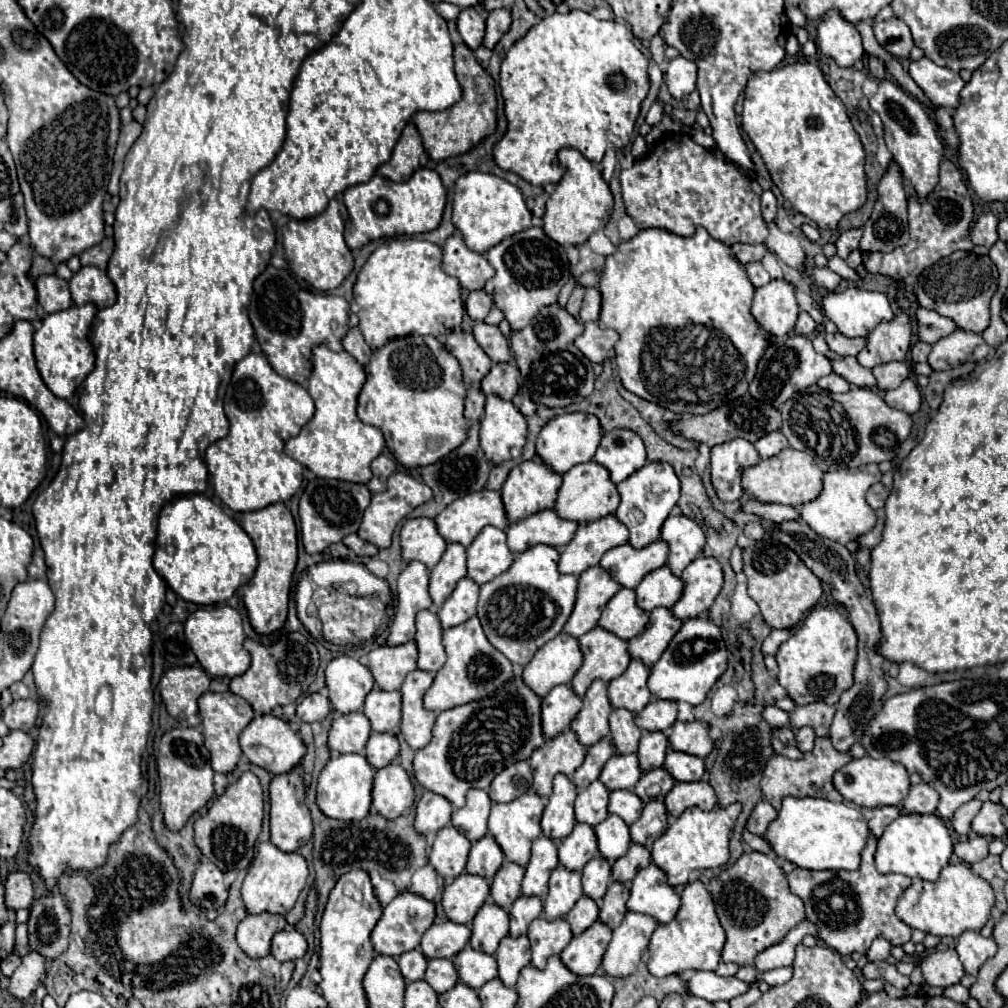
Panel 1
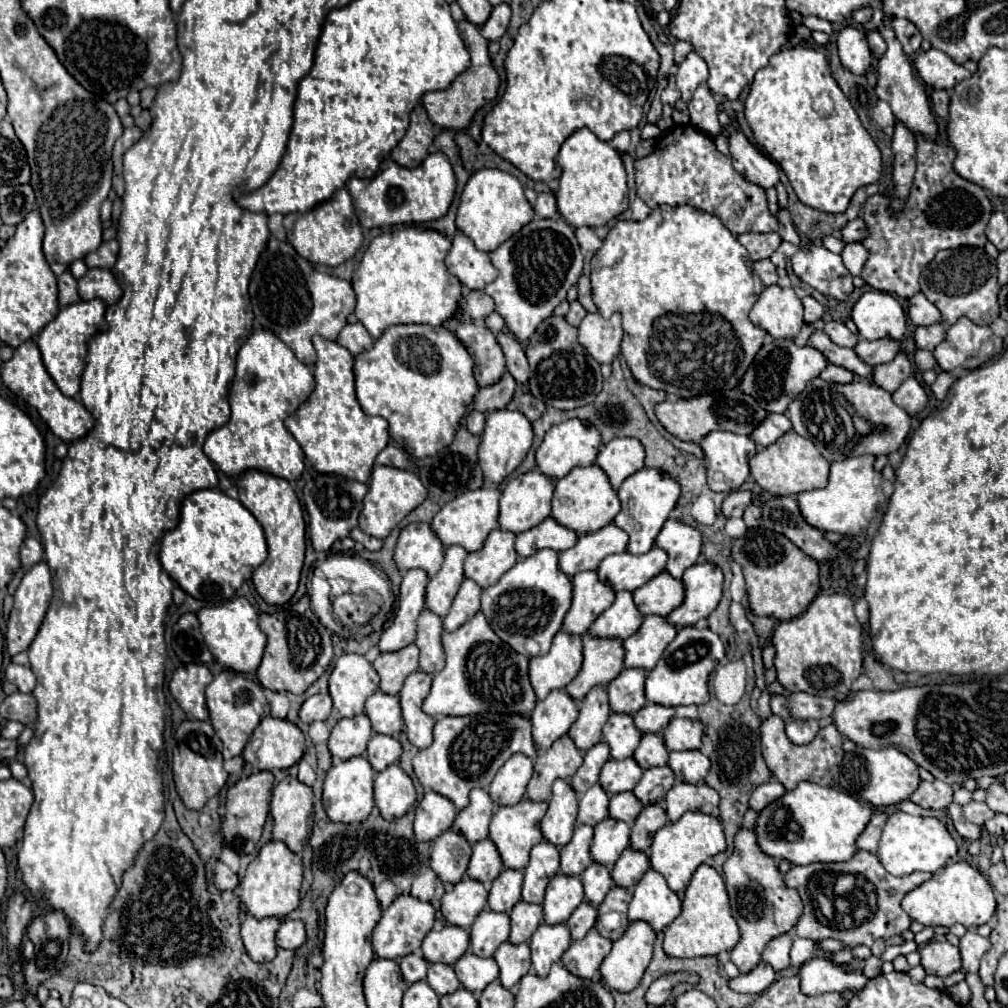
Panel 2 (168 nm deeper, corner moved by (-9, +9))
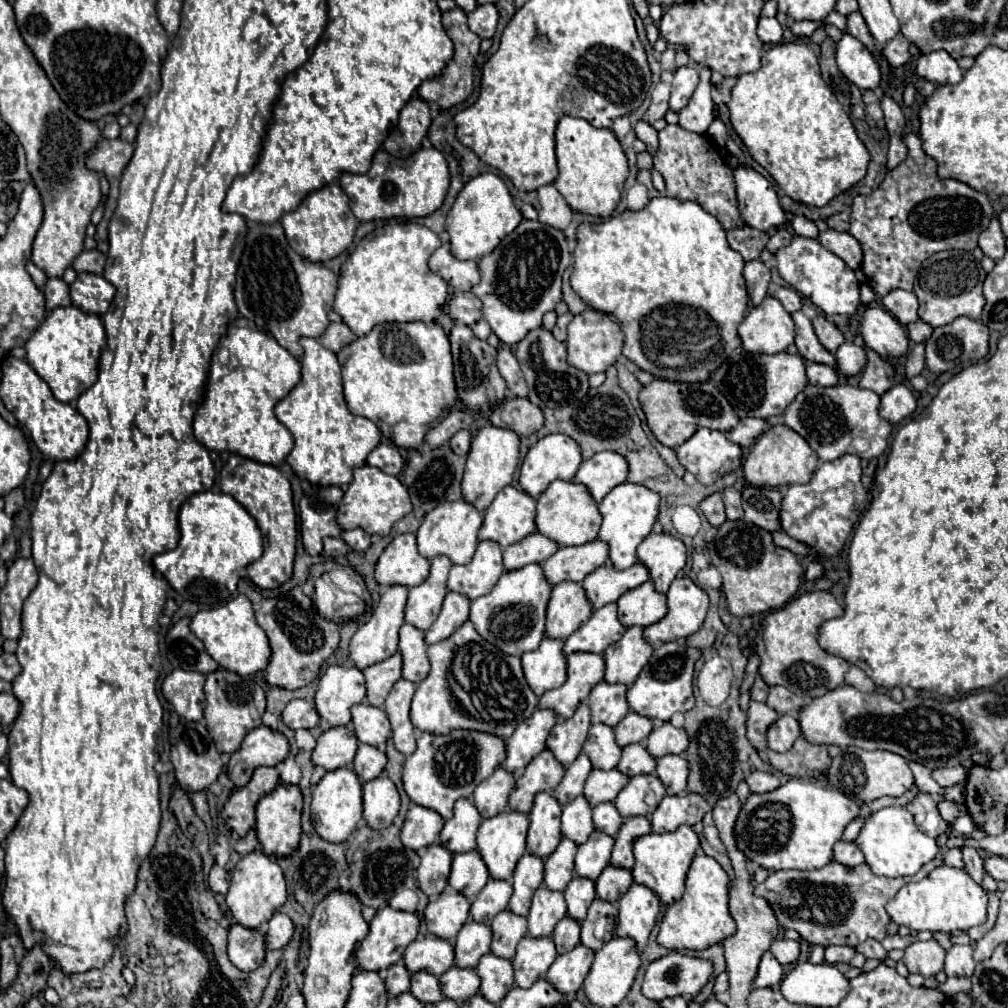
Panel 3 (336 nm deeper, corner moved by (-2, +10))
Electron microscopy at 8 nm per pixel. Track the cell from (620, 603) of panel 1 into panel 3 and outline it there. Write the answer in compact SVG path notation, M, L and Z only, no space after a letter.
M606 604L596 610L592 618L580 626L570 638L564 640L564 654L572 652L594 652L602 654L608 646L616 644L626 628L620 624L616 614L616 604Z

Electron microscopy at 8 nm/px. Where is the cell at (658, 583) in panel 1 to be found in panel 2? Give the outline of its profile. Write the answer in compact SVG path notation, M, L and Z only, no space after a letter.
M667 571L653 577L649 583L633 591L633 599L637 609L643 615L663 615L667 617L675 607L683 603L685 585L681 579L671 577Z

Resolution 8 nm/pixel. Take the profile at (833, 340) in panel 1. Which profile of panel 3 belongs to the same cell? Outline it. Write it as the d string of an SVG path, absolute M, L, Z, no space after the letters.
M816 316L816 318L812 320L812 326L814 326L814 330L816 330L816 336L818 336L820 344L822 344L828 352L836 352L838 346L844 342L842 332L840 332L834 324L830 324L824 316Z

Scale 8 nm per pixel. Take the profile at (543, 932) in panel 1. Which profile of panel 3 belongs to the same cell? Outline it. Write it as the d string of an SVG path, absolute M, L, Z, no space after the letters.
M532 936L522 938L516 956L512 958L516 986L530 988L536 980L544 978L556 956L558 954L552 938L532 938Z

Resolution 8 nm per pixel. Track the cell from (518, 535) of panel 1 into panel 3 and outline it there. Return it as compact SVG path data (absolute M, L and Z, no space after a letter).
M534 532L528 538L504 550L504 570L512 572L516 568L524 568L524 564L540 564L548 560L556 550L558 550L556 542Z

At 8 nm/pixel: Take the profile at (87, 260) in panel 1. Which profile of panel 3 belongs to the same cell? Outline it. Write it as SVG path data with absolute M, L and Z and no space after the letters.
M84 250L72 264L76 272L92 272L92 274L102 274L106 264L106 256L98 250Z

